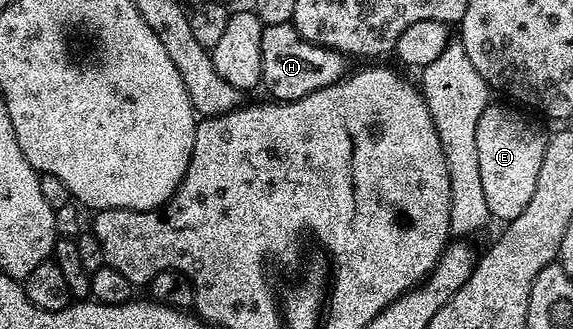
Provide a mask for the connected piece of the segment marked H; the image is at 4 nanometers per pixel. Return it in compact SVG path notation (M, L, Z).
M292 23L264 26L261 31L261 54L261 79L264 88L269 88L269 93L273 96L270 98L274 102L298 101L311 95L311 91L331 87L347 73L347 58L344 53L336 53L334 49L303 39Z

